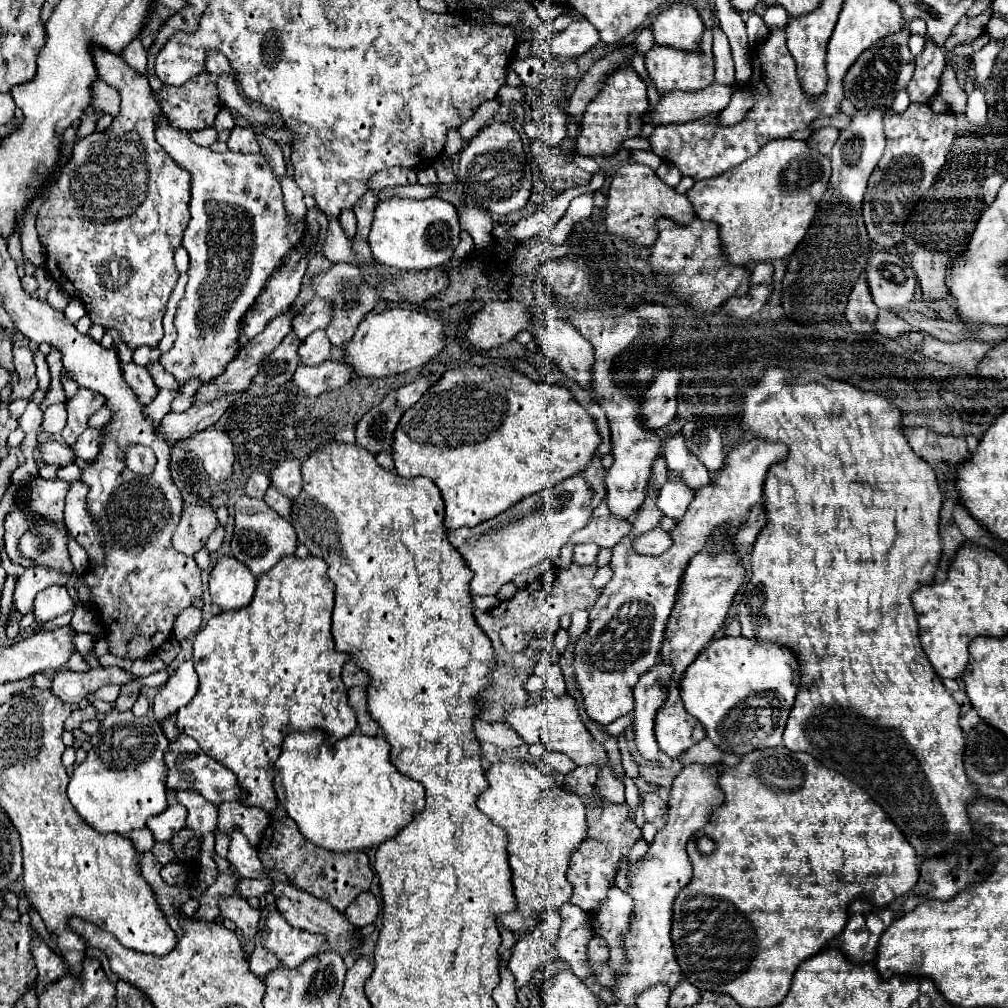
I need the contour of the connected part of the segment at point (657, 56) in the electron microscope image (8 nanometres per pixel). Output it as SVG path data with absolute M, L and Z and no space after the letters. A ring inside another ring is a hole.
M703 33L703 39L695 51L683 51L677 47L665 47L665 45L653 45L645 53L645 67L653 83L657 85L657 91L663 93L667 89L681 89L681 91L697 91L713 83L713 53L711 53L713 37L711 33Z

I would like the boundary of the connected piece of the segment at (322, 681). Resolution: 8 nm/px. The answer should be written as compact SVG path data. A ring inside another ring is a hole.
M295 555L291 557L283 557L279 561L279 565L275 565L271 571L263 573L257 579L257 591L253 601L243 607L243 609L235 609L235 611L221 611L219 615L211 617L207 621L207 625L195 635L193 641L193 663L195 663L195 671L199 675L199 691L197 697L191 701L191 705L185 705L183 709L177 711L177 727L181 733L193 737L199 747L213 759L217 759L219 763L223 763L227 769L231 769L237 775L239 785L249 793L247 799L243 799L243 805L253 805L253 807L261 807L267 811L273 811L277 807L277 795L273 791L273 763L277 761L279 753L281 753L281 741L289 731L311 731L311 729L321 729L325 733L329 733L331 741L337 741L341 737L347 737L349 733L353 733L357 729L357 717L353 707L349 705L349 697L347 697L347 687L343 685L341 679L341 671L345 661L349 661L349 653L339 653L333 645L333 635L331 635L331 613L333 613L333 583L327 579L327 563L321 557L313 557L309 555L307 559L299 559Z

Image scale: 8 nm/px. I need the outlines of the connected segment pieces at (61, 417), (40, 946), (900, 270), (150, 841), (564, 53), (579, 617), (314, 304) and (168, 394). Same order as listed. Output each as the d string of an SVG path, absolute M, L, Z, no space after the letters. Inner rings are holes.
M55 403L55 405L49 405L45 411L43 411L43 421L41 421L41 427L39 431L45 433L45 435L53 435L53 433L61 433L63 431L63 425L65 425L65 403Z
M35 935L31 939L31 955L35 959L35 965L37 965L37 995L43 993L45 985L57 981L59 977L65 975L65 965L63 965L63 959L59 955L55 955L47 943L43 941L43 937Z
M875 251L867 267L867 283L879 309L901 309L915 293L915 271L899 253Z
M147 827L131 833L129 839L131 839L133 845L137 847L137 851L149 851L149 849L155 845L155 839L153 839L153 835L151 835L151 831L149 831Z
M573 21L567 29L559 31L551 41L551 55L575 59L587 53L599 41L597 29L589 21Z
M575 611L573 615L571 615L571 627L569 627L569 637L573 639L573 641L577 641L577 637L585 631L585 627L587 627L587 615L589 615L589 611Z
M315 297L311 303L307 303L307 307L301 313L293 317L293 325L291 325L293 333L303 341L309 333L317 329L325 329L329 317L331 317L331 305Z
M179 383L179 389L159 389L157 397L143 407L143 413L149 417L151 423L157 425L157 423L171 411L171 401L179 395L181 387L183 387L183 385Z

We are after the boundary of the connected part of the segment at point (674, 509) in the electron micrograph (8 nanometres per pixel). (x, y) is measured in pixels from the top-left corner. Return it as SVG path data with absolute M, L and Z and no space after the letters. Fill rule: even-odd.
M667 479L667 483L661 487L657 495L657 507L665 517L679 519L687 511L693 497L695 495L691 493L691 489L687 489L687 485L679 485L679 481Z

